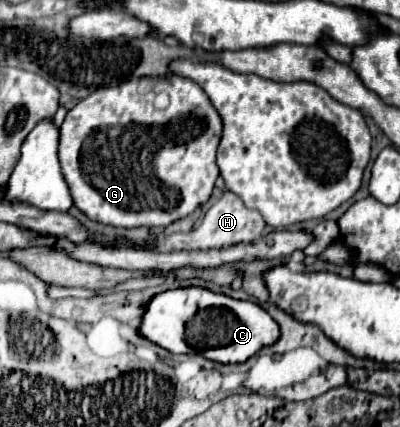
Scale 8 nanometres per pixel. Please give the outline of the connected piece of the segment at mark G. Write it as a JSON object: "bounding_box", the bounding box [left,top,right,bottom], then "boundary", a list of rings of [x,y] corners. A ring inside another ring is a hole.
{"bounding_box":[60,76,222,228],"boundary":[[[164,76],[164,78],[146,78],[148,82],[132,80],[122,82],[120,86],[100,88],[92,92],[88,98],[78,102],[68,114],[60,128],[60,166],[64,180],[70,188],[74,204],[92,220],[110,224],[110,226],[122,226],[122,228],[138,228],[138,226],[168,226],[190,212],[194,212],[198,206],[202,206],[214,188],[214,182],[218,178],[218,166],[216,166],[216,148],[222,138],[222,118],[212,106],[206,92],[190,78],[184,76]],[[166,92],[170,98],[170,104],[166,108],[156,108],[154,100],[156,94]],[[184,116],[190,116],[192,122],[180,124],[176,138],[172,140],[166,134],[166,124],[178,124]],[[98,130],[108,130],[106,140],[96,140]],[[146,132],[146,140],[138,138],[138,134]]]}

